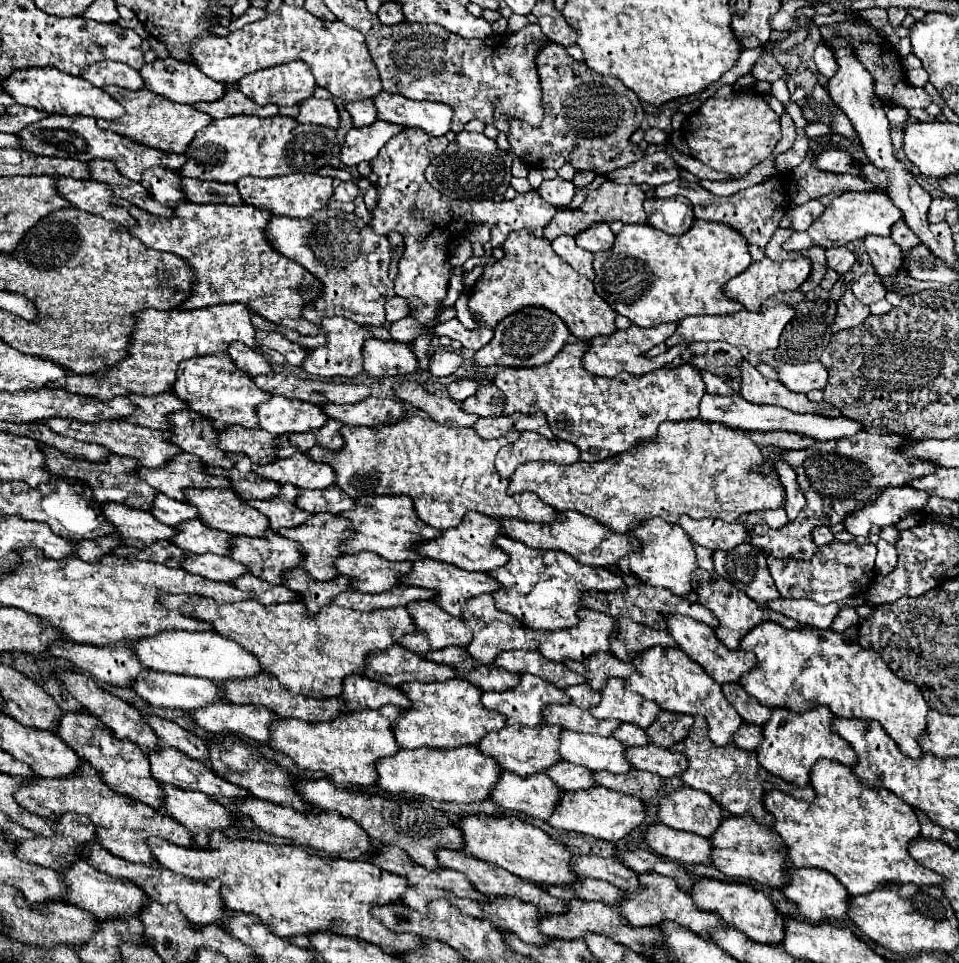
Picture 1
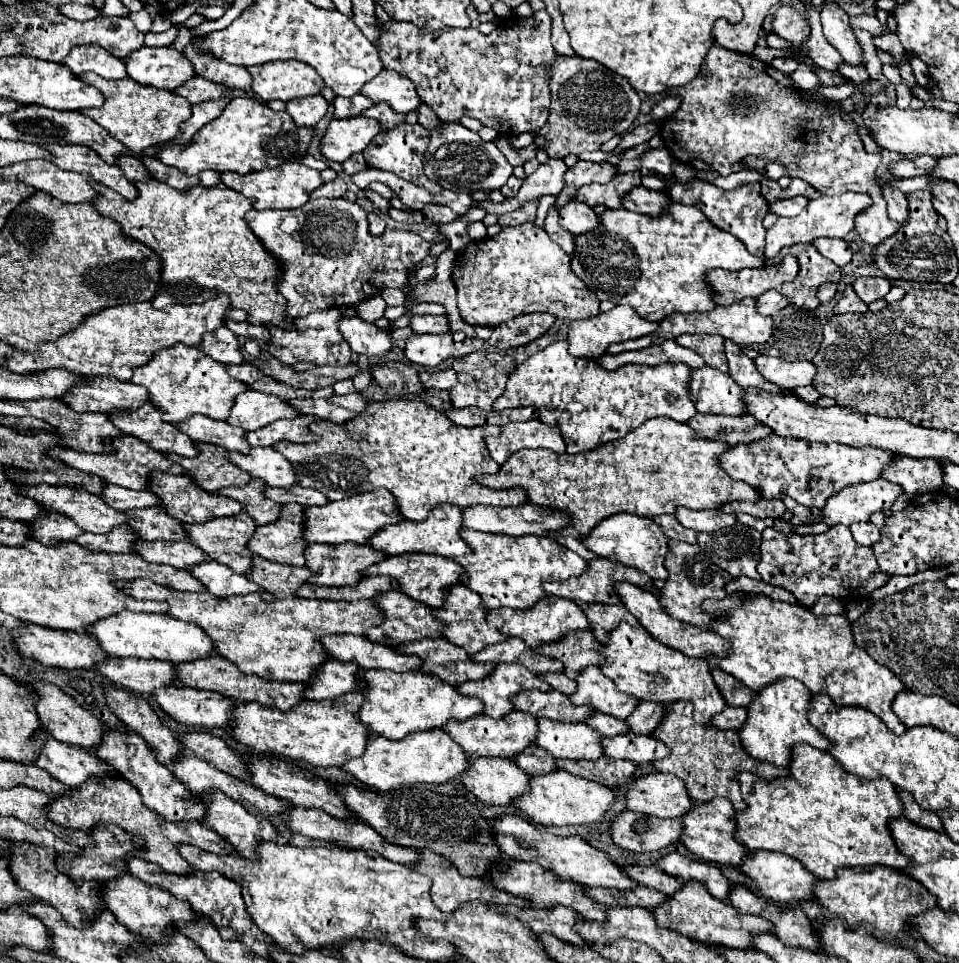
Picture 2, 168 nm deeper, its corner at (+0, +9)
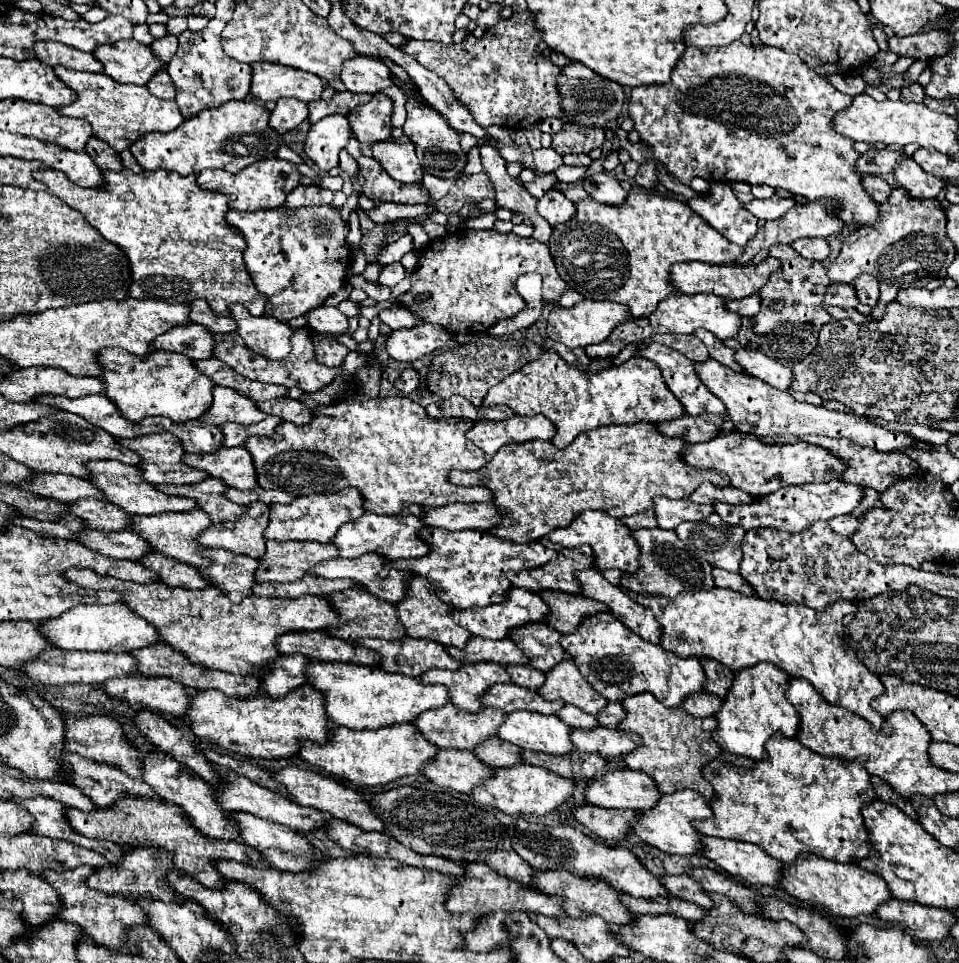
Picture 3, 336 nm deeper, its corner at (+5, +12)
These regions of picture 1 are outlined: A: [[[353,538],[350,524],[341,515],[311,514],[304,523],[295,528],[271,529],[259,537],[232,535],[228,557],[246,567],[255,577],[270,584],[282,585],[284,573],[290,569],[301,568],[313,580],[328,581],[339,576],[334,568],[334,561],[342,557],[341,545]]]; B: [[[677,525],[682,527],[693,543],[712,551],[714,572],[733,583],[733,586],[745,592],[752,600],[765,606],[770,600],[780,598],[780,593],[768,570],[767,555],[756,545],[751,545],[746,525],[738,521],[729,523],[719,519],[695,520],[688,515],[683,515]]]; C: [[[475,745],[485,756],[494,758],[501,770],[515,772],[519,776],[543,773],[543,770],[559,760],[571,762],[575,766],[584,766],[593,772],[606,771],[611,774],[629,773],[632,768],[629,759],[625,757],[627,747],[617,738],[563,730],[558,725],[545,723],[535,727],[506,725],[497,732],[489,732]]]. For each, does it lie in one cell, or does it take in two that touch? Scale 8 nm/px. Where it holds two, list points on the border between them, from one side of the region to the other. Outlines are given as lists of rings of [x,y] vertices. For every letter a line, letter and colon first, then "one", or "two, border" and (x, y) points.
A: two, border (276, 533), (287, 539), (292, 539), (297, 544), (301, 551), (299, 566)
B: two, border (747, 540), (730, 549), (712, 551)
C: two, border (562, 729), (559, 734), (559, 743), (556, 750), (557, 755), (561, 759)

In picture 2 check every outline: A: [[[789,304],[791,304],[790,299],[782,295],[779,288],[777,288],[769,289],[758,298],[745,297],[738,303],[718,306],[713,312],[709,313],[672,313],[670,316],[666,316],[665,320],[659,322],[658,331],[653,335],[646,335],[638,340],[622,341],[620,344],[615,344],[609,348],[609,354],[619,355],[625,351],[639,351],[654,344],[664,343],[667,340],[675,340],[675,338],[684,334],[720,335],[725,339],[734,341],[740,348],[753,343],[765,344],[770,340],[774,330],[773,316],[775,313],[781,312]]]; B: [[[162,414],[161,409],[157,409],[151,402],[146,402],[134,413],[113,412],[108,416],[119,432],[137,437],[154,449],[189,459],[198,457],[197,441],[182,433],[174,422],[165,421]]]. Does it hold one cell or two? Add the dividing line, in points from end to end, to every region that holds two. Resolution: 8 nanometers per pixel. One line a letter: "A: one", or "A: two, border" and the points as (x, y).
A: two, border (756, 298), (756, 308), (762, 314), (772, 316)
B: one

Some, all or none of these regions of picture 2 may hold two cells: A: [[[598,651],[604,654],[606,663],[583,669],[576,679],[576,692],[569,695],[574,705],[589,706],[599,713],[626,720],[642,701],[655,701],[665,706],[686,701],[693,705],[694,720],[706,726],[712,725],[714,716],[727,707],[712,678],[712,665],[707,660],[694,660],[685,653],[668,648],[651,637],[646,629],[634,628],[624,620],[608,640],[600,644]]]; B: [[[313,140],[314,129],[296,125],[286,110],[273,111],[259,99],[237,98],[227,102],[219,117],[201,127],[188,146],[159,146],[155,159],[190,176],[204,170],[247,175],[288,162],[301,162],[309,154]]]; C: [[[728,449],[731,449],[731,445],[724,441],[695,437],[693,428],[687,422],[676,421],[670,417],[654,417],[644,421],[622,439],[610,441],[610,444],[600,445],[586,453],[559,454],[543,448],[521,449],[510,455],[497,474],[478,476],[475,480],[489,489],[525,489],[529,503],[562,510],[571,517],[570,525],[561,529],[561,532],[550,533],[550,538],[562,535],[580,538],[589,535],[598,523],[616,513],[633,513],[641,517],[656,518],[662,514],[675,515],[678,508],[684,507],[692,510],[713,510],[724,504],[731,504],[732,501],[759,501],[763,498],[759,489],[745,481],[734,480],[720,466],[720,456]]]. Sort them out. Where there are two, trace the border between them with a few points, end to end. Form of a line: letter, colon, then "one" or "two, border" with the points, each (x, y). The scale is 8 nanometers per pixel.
A: two, border (601, 666), (601, 670), (619, 690), (633, 694), (640, 702)
B: one
C: one

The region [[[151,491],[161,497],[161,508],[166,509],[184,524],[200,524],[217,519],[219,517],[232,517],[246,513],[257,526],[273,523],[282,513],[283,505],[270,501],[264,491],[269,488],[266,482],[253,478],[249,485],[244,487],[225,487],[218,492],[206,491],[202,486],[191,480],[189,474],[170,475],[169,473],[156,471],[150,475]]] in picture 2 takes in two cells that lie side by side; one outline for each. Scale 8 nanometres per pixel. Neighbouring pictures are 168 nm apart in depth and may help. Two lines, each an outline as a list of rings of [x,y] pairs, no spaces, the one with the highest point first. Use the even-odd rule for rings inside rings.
[[[156,471],[150,475],[151,491],[161,497],[161,508],[166,509],[184,524],[200,524],[217,519],[219,517],[232,517],[245,513],[242,503],[234,501],[230,497],[220,495],[217,492],[206,491],[202,486],[191,480],[189,474],[170,475],[169,473]]]
[[[253,478],[249,485],[225,487],[219,489],[217,493],[242,503],[243,511],[251,517],[257,526],[262,526],[278,520],[283,508],[281,503],[270,501],[264,495],[264,491],[268,488],[266,482]]]

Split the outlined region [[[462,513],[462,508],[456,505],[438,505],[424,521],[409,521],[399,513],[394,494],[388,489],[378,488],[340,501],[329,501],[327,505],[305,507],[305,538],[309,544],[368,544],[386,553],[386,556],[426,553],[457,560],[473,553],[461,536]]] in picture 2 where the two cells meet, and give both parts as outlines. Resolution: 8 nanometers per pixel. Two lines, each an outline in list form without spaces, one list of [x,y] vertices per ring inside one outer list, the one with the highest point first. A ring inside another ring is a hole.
[[[378,488],[372,491],[352,495],[340,501],[329,501],[327,505],[305,507],[305,538],[309,544],[339,545],[342,543],[367,544],[373,535],[381,532],[387,525],[401,524],[406,521],[398,510],[394,494],[388,489]]]
[[[438,505],[428,513],[424,521],[406,520],[402,521],[401,524],[387,525],[386,528],[381,529],[381,532],[373,535],[373,538],[367,541],[367,544],[386,553],[386,556],[404,553],[426,553],[457,560],[457,558],[473,553],[467,541],[461,536],[461,529],[463,528],[462,513],[462,508],[456,505]]]

